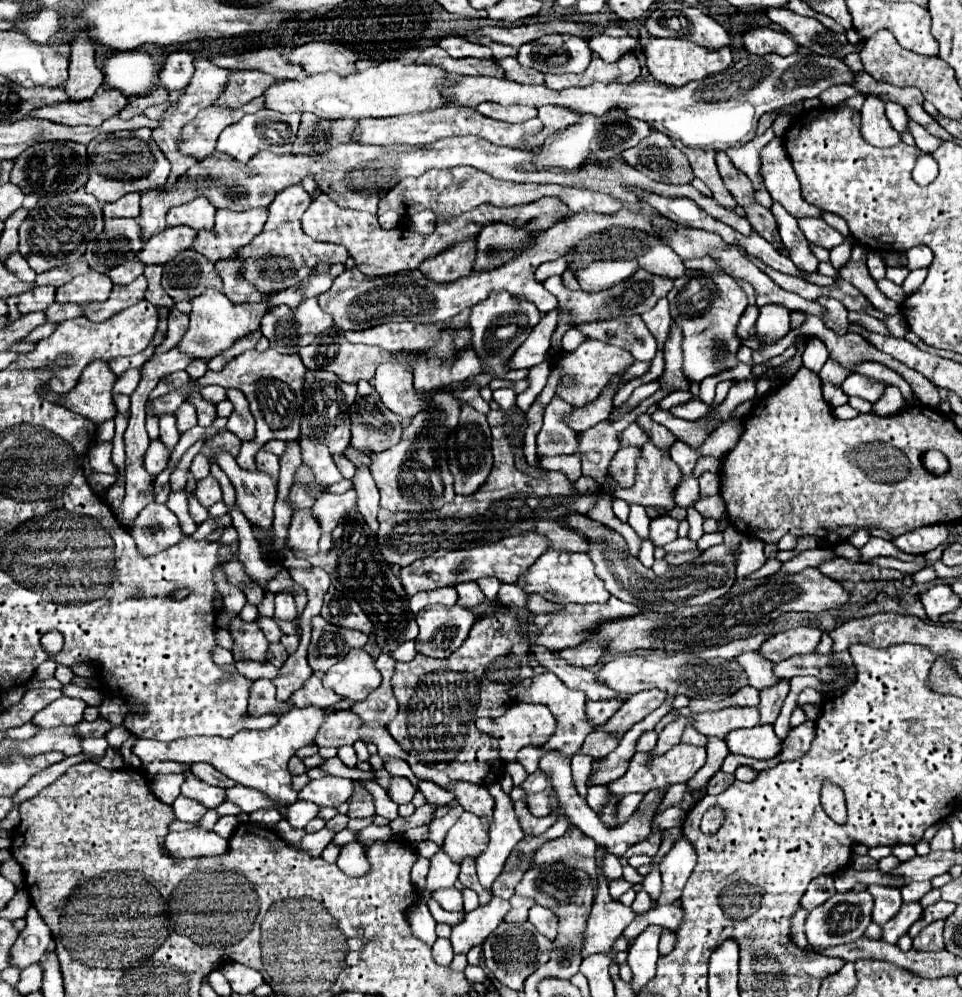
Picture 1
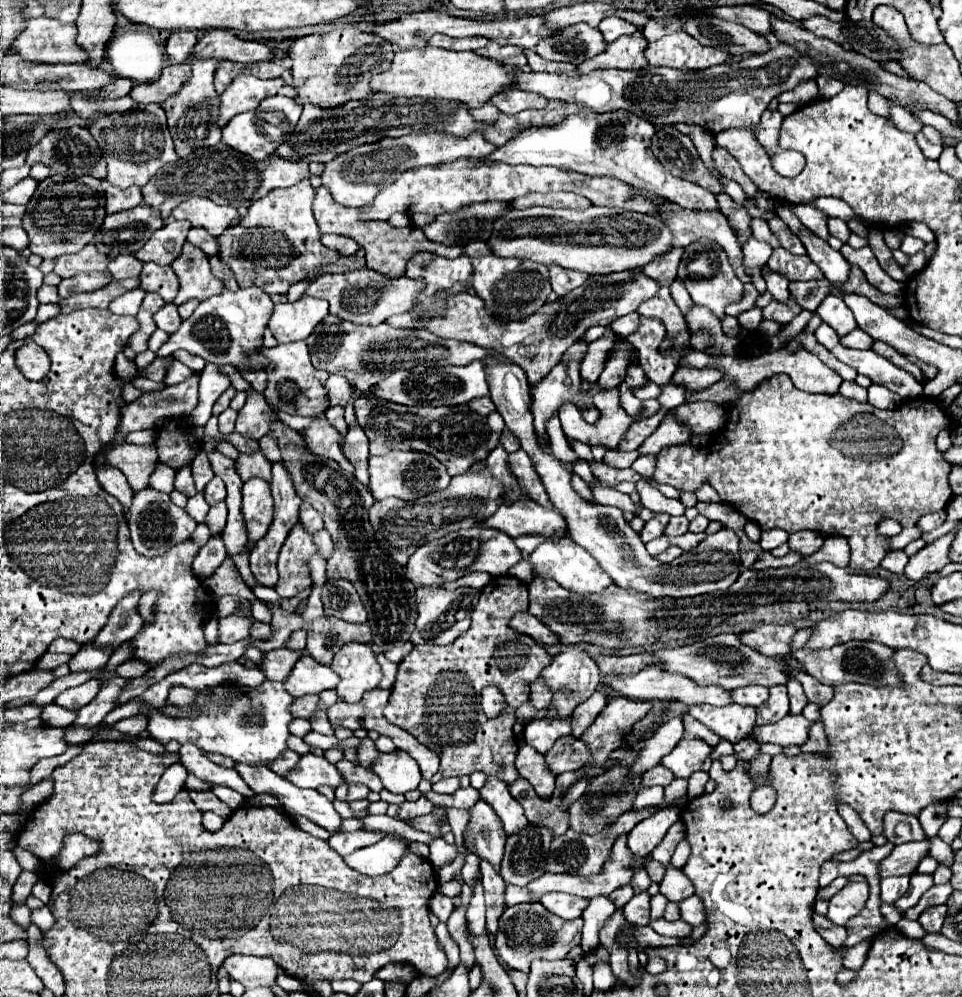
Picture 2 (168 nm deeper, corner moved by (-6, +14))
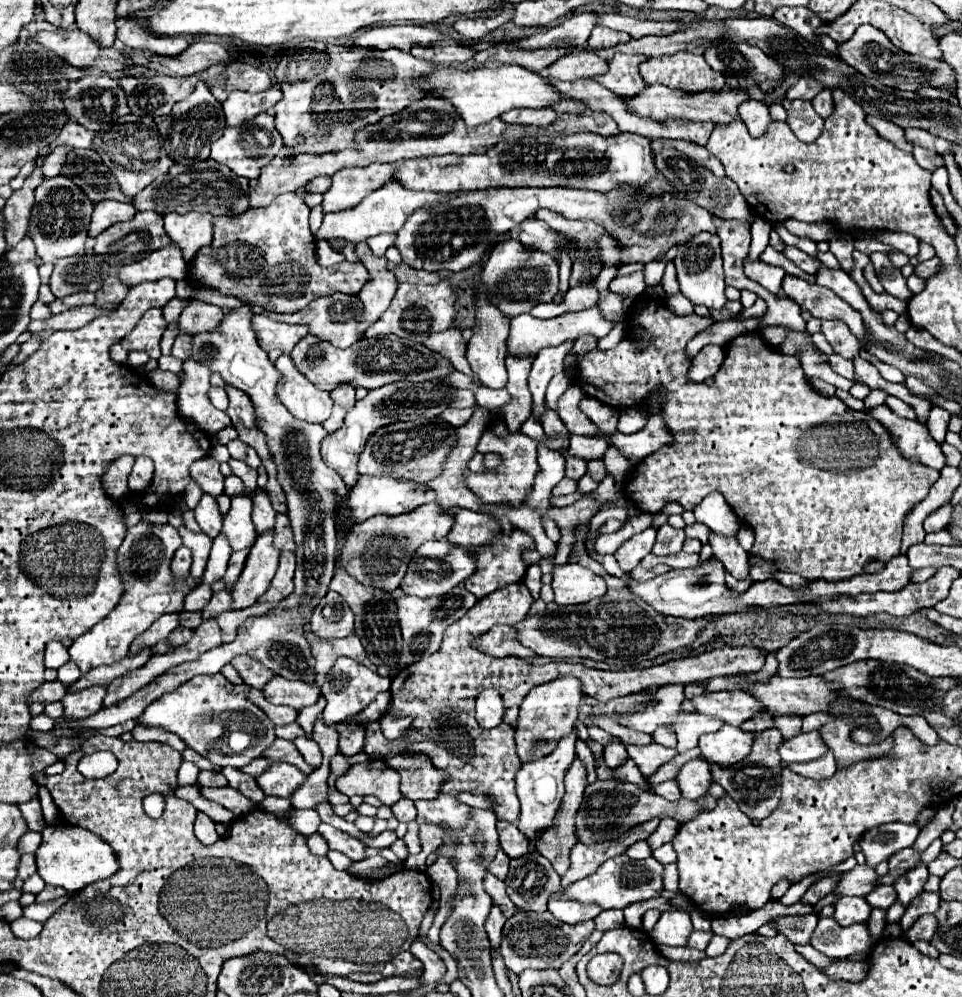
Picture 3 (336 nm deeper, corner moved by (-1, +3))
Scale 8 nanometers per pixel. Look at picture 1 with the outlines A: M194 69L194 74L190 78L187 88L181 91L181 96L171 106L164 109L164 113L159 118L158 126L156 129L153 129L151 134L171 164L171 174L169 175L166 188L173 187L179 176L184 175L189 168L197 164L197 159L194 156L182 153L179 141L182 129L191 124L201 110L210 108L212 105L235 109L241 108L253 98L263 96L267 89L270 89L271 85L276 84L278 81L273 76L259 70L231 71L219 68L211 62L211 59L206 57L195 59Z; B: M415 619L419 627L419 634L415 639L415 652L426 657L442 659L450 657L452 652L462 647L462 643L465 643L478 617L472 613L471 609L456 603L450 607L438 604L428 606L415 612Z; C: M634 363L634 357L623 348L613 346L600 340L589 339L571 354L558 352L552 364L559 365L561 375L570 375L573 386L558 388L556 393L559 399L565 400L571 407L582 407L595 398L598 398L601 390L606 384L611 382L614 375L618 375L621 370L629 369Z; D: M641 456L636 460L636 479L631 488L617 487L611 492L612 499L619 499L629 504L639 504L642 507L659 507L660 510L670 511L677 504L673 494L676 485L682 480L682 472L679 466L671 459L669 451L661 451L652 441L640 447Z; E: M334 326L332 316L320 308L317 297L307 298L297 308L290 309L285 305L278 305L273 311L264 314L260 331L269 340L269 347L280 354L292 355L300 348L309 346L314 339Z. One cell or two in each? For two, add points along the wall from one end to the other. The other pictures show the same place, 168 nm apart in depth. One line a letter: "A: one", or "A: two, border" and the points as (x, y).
A: two, border (230, 70), (228, 80), (221, 94), (213, 102), (214, 104)
B: one
C: one
D: one
E: one

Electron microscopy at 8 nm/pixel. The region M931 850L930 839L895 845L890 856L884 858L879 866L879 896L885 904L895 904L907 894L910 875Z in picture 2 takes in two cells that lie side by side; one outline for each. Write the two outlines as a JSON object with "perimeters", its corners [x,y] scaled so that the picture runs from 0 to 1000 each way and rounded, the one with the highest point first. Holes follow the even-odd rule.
{"perimeters":[[[[967,842],[930,848],[925,859],[915,865],[914,880],[940,879],[952,876],[952,871],[968,853]]],[[[925,879],[922,881],[915,881],[914,899],[916,904],[920,907],[930,907],[940,897],[943,897],[946,886],[946,879]]]]}

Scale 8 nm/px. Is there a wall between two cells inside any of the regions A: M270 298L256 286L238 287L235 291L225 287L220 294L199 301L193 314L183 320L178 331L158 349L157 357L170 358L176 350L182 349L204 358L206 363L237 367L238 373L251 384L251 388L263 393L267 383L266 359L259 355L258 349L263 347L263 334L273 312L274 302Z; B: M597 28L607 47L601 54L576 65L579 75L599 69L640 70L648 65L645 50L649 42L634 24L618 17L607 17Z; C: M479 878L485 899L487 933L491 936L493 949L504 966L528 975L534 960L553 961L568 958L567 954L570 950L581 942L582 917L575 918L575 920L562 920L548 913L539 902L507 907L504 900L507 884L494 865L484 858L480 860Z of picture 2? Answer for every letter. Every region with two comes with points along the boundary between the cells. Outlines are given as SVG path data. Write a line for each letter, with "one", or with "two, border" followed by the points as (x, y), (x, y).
A: two, border (237, 367), (262, 367), (264, 369)
B: two, border (639, 32), (625, 34), (607, 43)
C: two, border (507, 907), (499, 916), (497, 930), (491, 937)

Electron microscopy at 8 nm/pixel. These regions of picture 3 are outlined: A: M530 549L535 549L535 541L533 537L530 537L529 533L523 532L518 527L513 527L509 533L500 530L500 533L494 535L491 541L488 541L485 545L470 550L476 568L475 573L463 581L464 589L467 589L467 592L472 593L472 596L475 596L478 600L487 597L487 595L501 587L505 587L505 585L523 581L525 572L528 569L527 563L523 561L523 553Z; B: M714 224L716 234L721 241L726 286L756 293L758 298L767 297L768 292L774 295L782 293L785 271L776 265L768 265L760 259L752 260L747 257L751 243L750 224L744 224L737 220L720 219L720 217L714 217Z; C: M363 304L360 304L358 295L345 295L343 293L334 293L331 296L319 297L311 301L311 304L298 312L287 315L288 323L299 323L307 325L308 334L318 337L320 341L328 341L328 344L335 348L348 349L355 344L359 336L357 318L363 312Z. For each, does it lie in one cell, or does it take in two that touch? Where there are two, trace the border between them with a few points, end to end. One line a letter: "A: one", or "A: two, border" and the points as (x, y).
A: one
B: two, border (747, 257), (742, 261), (742, 271), (768, 291)
C: one

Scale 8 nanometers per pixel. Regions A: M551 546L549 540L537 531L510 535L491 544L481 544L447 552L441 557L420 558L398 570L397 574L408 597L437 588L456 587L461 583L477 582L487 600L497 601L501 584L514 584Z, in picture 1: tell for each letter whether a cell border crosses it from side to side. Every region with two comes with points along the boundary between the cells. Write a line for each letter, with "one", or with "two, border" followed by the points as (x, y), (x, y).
A: two, border (476, 581), (480, 577), (492, 576), (501, 583)

